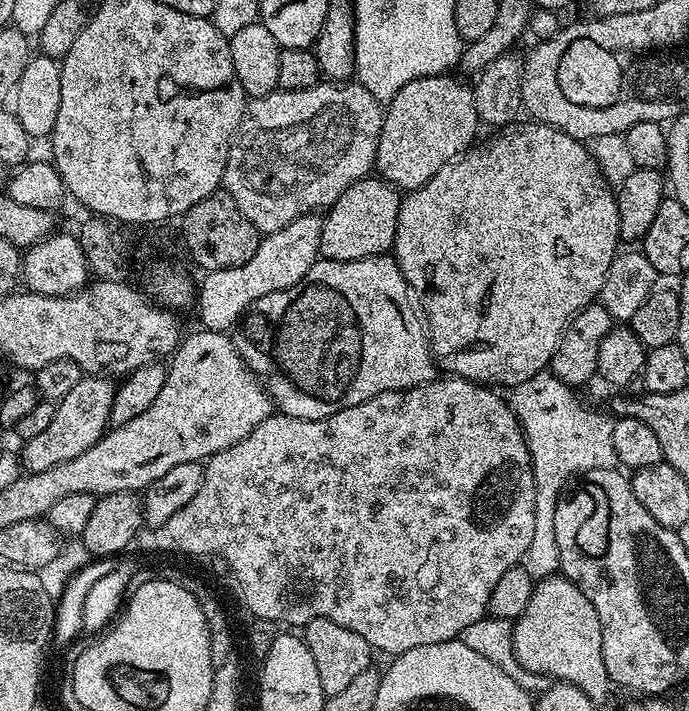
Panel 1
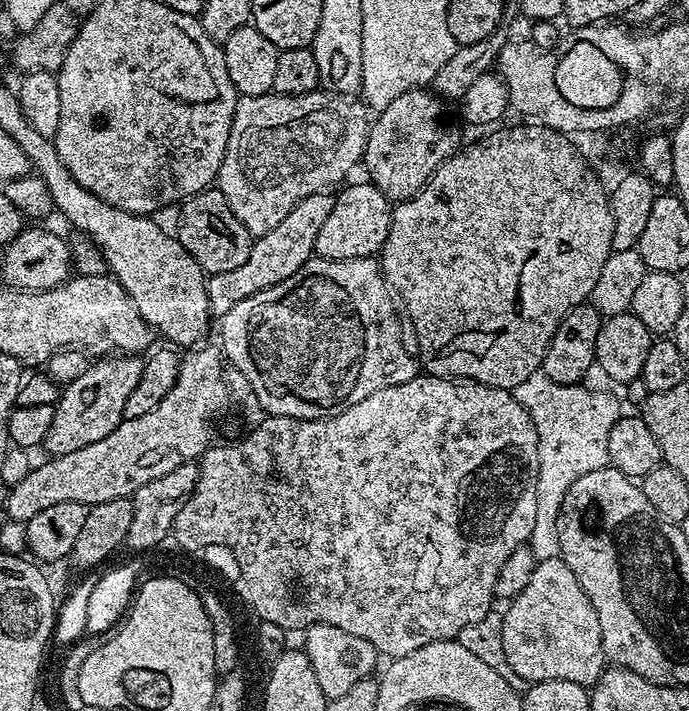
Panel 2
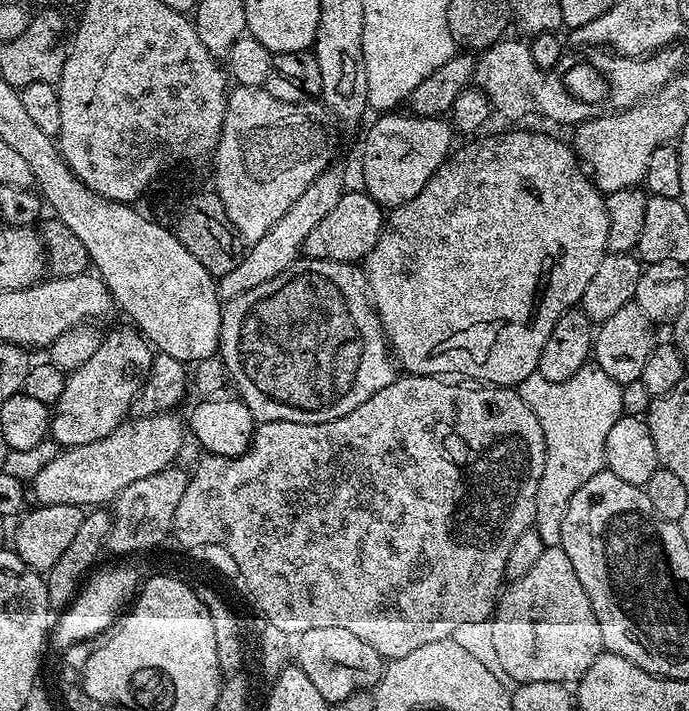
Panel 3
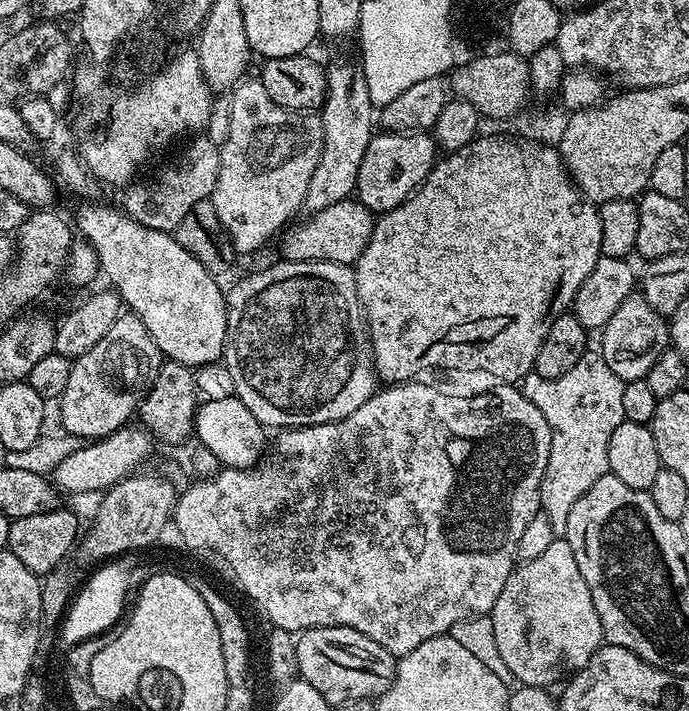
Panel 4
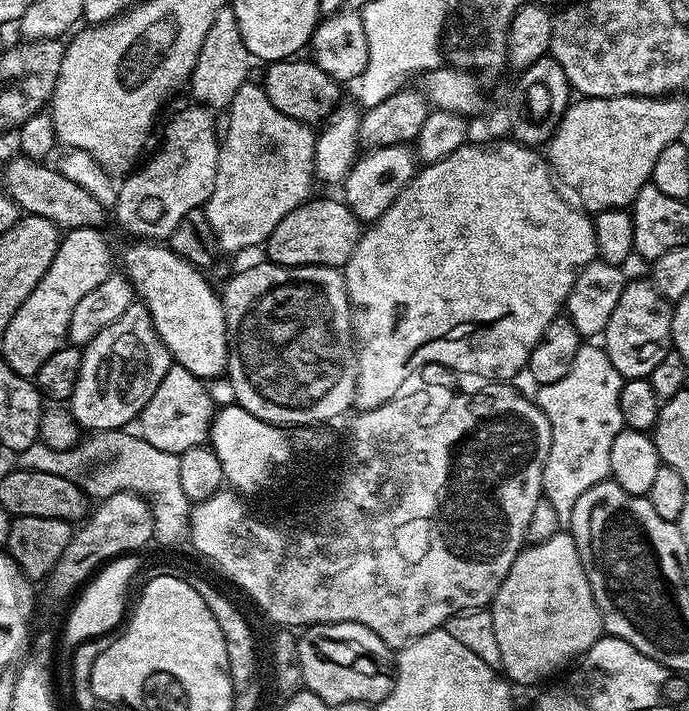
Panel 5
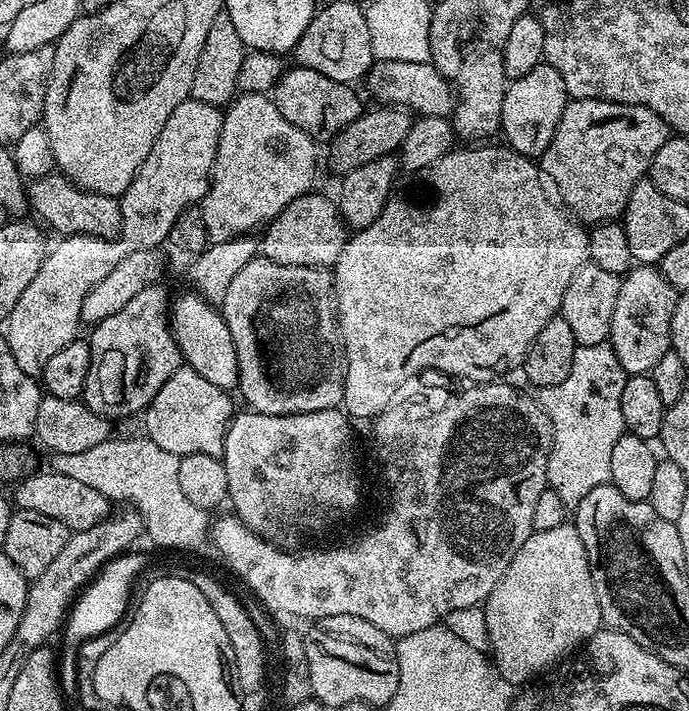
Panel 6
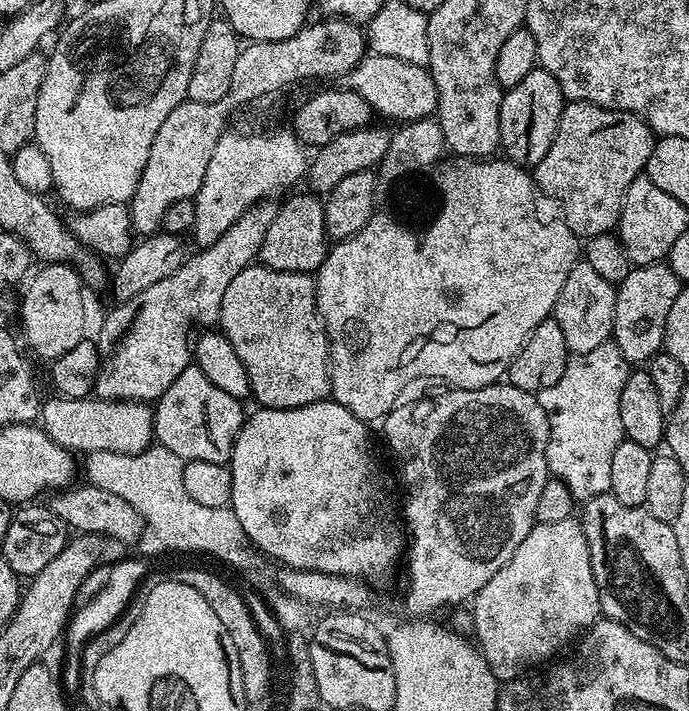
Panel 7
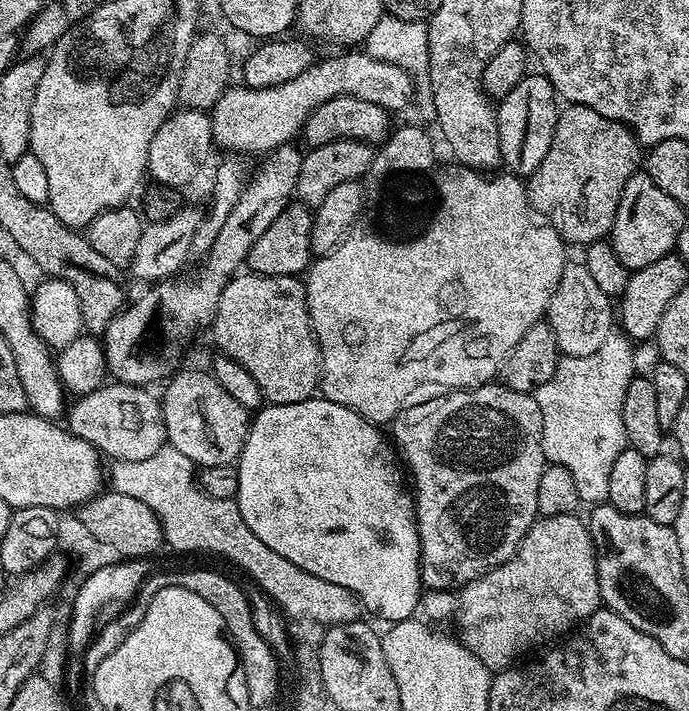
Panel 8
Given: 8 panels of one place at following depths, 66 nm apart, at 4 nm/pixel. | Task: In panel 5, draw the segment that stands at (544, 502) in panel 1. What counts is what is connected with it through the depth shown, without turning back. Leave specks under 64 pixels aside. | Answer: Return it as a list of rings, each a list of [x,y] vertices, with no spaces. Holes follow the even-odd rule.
[[[596,342],[581,343],[570,371],[558,382],[539,385],[534,399],[552,427],[550,454],[542,470],[543,497],[558,513],[562,528],[569,527],[578,498],[598,482],[609,479],[610,450],[624,426],[618,398],[625,379]]]

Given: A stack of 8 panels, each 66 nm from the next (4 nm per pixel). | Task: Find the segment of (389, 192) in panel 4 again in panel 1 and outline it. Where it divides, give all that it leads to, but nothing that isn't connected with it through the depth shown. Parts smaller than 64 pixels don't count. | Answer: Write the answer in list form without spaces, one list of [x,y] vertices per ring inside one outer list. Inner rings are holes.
[[[452,74],[406,82],[406,86],[402,86],[402,90],[398,90],[386,104],[374,165],[379,179],[397,190],[412,192],[430,182],[442,166],[473,147],[477,139],[476,127],[481,127],[482,121],[476,113],[472,90],[471,83],[463,84]]]

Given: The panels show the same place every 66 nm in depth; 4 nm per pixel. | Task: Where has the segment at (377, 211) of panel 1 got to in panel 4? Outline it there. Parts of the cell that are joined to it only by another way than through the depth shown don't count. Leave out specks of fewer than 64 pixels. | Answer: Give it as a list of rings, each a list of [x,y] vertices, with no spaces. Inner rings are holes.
[[[355,198],[334,202],[334,206],[326,206],[326,210],[313,212],[304,219],[280,244],[279,255],[285,260],[355,265],[362,250],[366,250],[366,242],[370,242],[374,227],[374,214]]]

